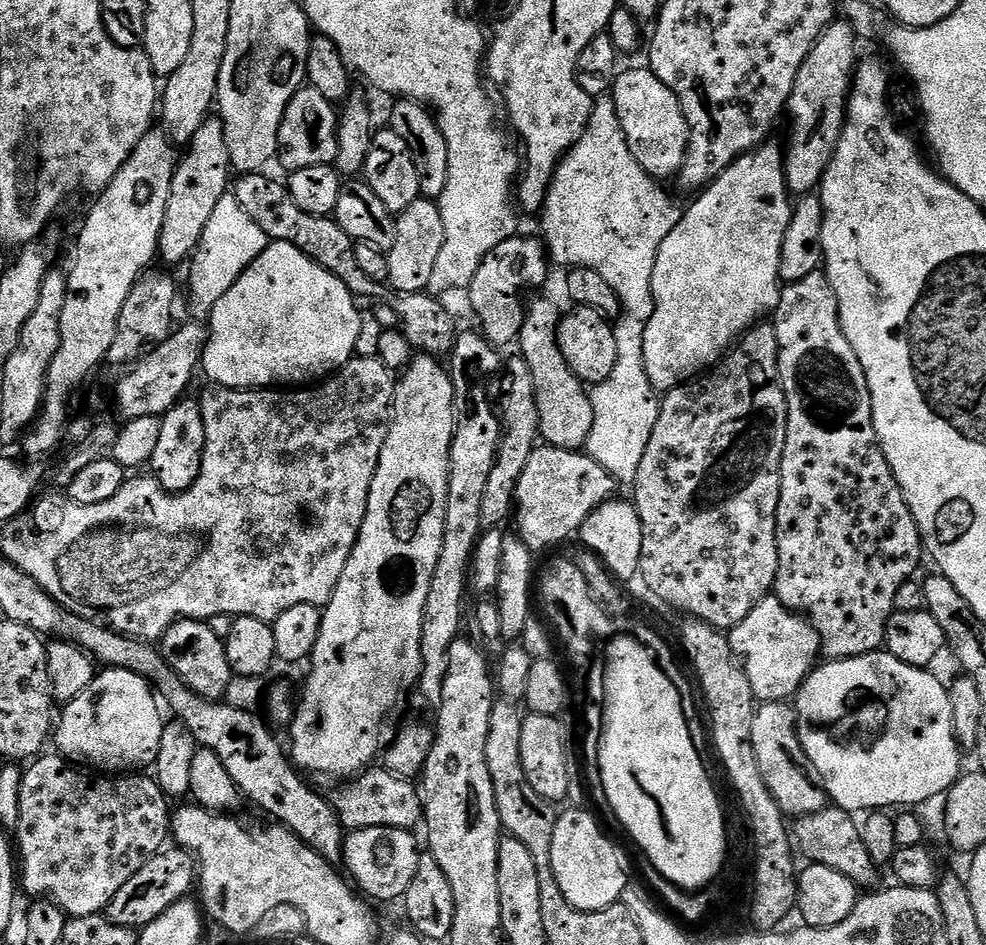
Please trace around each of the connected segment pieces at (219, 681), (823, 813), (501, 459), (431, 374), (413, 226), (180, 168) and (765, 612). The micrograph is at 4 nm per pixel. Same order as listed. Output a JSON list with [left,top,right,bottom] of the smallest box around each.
[[158,620,234,701],[794,806,878,890],[481,355,541,529],[290,354,456,778],[386,199,443,292],[158,114,230,264],[727,594,820,701]]

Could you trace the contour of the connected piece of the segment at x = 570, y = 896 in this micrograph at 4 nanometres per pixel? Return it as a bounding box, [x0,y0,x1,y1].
[550,812,630,912]

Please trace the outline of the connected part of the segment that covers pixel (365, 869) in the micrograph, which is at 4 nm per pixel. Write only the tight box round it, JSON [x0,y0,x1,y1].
[342,826,422,901]

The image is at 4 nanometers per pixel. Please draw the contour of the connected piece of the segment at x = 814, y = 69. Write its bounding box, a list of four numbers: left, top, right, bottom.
[784,18,858,193]

